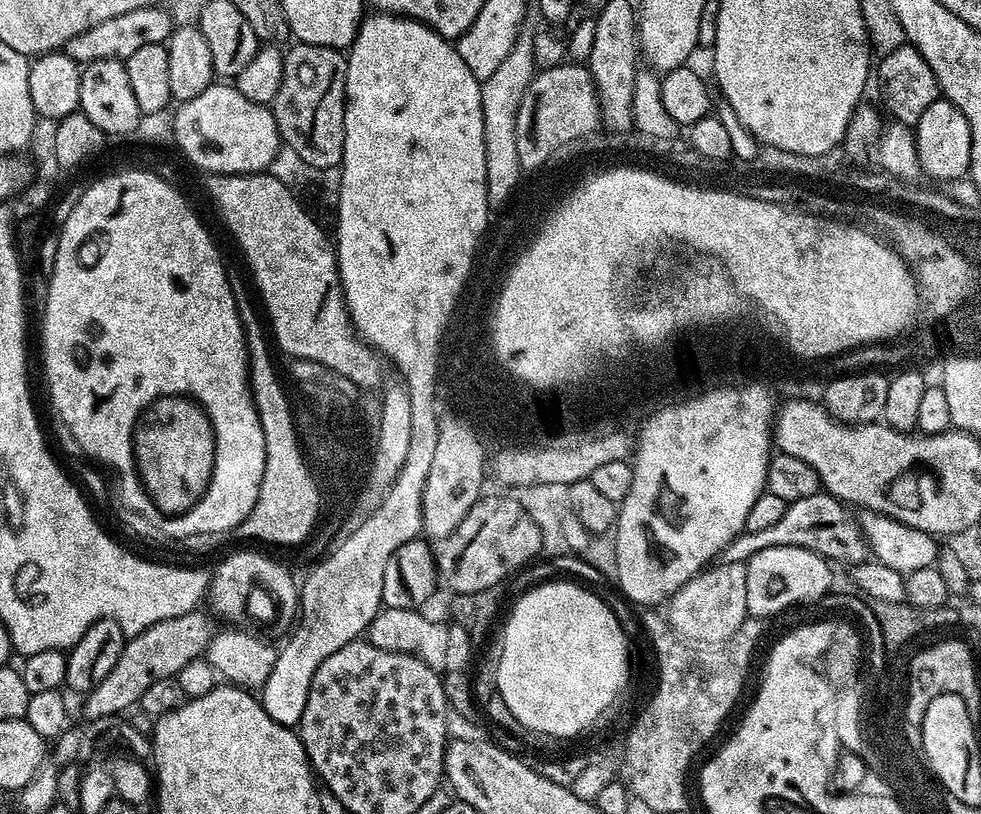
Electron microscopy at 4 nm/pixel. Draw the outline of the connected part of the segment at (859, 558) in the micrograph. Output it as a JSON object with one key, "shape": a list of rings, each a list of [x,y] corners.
{"shape":[[[821,490],[812,496],[789,503],[778,522],[774,522],[767,529],[744,531],[736,536],[720,553],[719,561],[726,564],[747,563],[749,558],[760,550],[773,546],[798,546],[810,549],[811,552],[818,553],[832,562],[842,560],[848,566],[863,563],[870,554],[868,541],[864,537],[859,521],[854,516],[851,517],[849,512],[851,511],[835,496]]]}

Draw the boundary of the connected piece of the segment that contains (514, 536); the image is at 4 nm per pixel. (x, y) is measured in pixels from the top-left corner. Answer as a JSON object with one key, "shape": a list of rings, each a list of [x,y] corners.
{"shape":[[[487,496],[477,501],[457,528],[439,541],[435,549],[436,571],[449,593],[474,594],[503,585],[511,572],[541,555],[542,534],[523,506],[515,498]]]}

